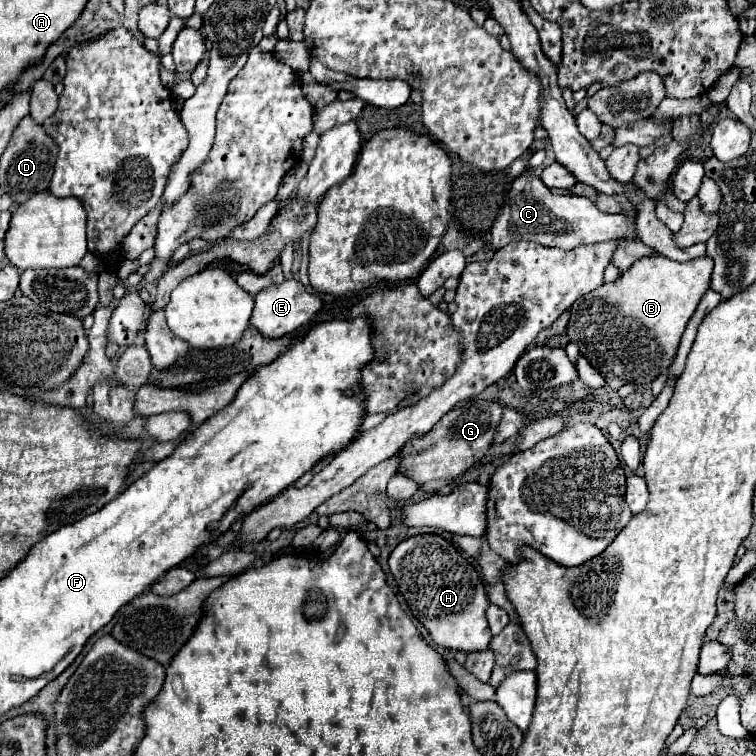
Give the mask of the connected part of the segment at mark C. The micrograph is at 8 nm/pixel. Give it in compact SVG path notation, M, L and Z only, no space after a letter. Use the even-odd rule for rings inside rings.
M530 168L512 182L506 194L506 206L502 206L502 212L498 214L490 234L494 248L502 248L512 240L532 240L542 246L560 250L606 242L618 236L624 236L626 240L636 238L634 224L628 222L622 214L604 214L582 196L552 194Z

